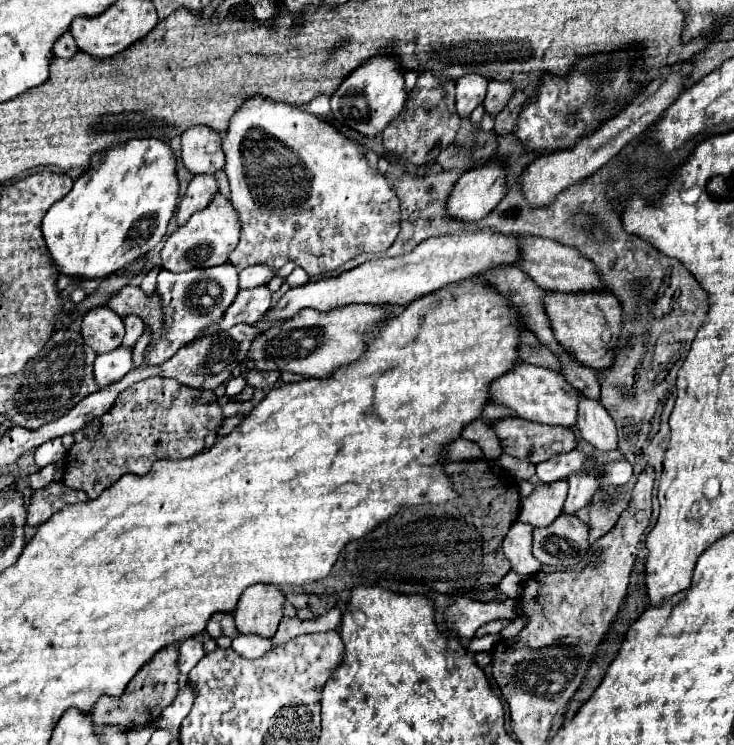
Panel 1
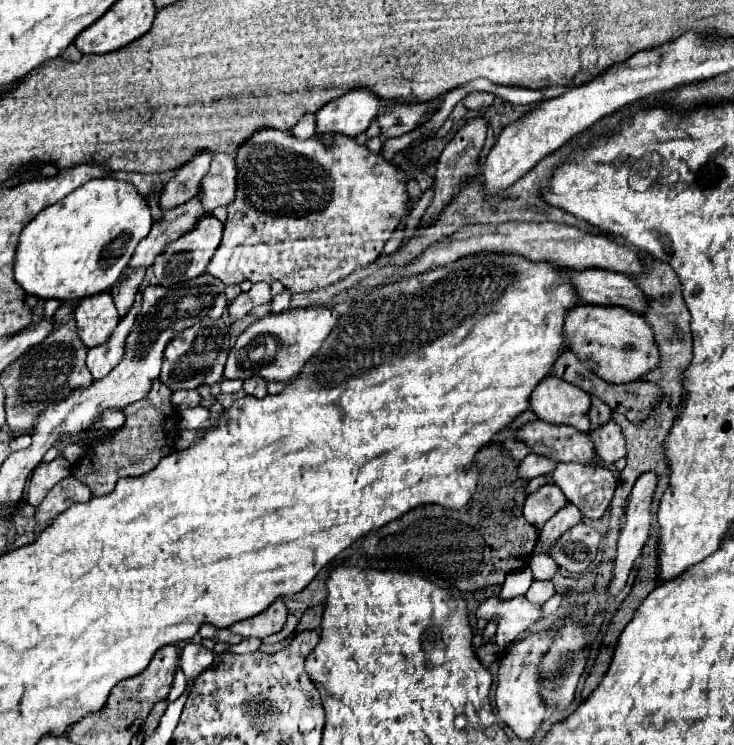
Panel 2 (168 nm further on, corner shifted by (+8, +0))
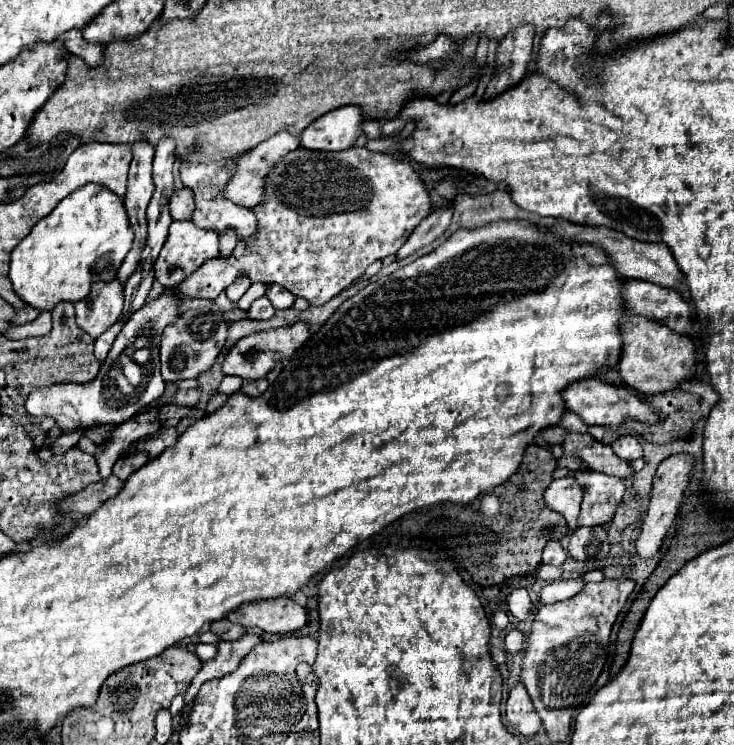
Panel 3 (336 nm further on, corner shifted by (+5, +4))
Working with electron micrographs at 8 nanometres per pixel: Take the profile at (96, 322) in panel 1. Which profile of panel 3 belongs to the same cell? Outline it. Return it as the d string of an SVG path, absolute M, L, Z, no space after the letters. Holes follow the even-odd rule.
M112 279L108 283L94 283L90 295L78 301L74 307L78 327L92 337L98 337L122 317L124 287L118 279Z

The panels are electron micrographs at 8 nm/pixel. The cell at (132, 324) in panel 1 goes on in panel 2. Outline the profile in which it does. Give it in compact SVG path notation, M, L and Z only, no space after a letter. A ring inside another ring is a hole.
M135 273L135 277L127 277L127 281L123 281L123 285L115 285L111 289L111 297L115 301L119 317L125 317L129 313L129 309L133 307L133 301L135 301L135 295L139 291L143 277L145 277L145 273Z

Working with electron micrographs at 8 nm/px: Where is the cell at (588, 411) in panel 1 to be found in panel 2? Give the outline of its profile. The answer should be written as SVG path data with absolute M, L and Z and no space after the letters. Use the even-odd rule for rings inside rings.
M609 419L605 425L601 425L597 429L589 429L587 435L589 435L591 443L595 445L597 457L605 463L615 463L617 459L627 455L623 433L613 419Z

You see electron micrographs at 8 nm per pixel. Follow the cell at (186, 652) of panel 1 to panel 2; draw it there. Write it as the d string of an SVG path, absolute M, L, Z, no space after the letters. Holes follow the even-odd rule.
M177 669L177 671L175 671L175 679L173 679L173 687L171 687L171 693L169 693L167 701L177 699L183 691L185 691L185 675L183 675L181 669Z

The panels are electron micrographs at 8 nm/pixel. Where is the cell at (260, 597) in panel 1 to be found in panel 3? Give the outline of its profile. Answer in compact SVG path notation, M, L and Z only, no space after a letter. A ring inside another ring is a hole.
M276 597L240 605L226 619L242 627L258 627L266 633L290 633L306 623L306 611L290 597Z

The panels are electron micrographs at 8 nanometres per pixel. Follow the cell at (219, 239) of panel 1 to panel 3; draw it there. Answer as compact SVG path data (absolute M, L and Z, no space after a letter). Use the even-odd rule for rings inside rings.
M174 221L168 229L168 237L166 243L154 263L154 273L156 273L156 281L162 283L166 289L170 289L172 285L182 283L186 277L190 277L200 265L204 265L204 261L218 257L218 233L212 233L208 229L200 229L196 227L192 221Z

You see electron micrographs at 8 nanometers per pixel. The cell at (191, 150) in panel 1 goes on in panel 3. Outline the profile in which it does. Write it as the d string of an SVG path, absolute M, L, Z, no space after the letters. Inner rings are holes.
M178 189L174 191L170 199L170 215L174 221L190 221L194 213L194 193L190 189Z

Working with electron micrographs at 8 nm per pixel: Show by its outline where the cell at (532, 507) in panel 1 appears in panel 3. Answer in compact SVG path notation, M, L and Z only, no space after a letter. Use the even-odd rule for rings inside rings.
M572 475L564 479L554 479L550 487L544 493L546 505L558 513L564 515L570 531L576 531L578 525L578 513L582 503L582 487L576 483Z

